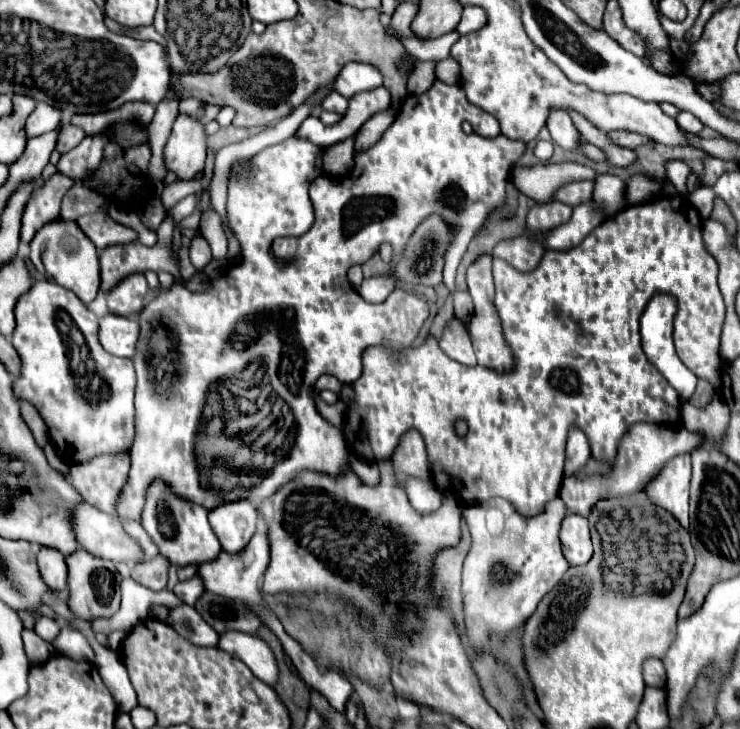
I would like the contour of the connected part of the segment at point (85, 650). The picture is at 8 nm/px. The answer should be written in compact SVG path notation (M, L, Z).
M67 624L61 626L61 632L55 638L53 648L55 648L55 652L59 652L59 654L63 654L67 658L75 658L77 662L79 660L93 662L93 650L91 650L89 642L85 640L85 636L81 632L69 628Z

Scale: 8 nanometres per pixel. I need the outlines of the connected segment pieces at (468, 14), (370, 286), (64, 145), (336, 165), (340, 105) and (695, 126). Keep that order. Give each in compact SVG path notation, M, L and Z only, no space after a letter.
M465 6L461 22L459 22L459 26L455 30L463 36L463 34L479 30L481 26L485 26L485 22L487 22L487 14L485 14L483 8L479 8L479 6Z
M373 276L373 278L365 278L363 284L359 286L359 294L367 300L367 302L383 302L391 290L395 288L391 278L385 276Z
M69 122L61 124L61 130L59 130L59 138L57 138L57 150L61 154L73 150L81 140L85 138L83 130L79 130L79 126L71 126Z
M353 138L329 146L323 154L323 170L331 176L345 176L353 170L353 166L355 166Z
M331 92L331 94L321 102L321 108L327 110L327 112L345 114L345 110L347 110L347 98L343 98L343 96L337 94L337 92Z
M679 112L677 124L679 124L683 130L691 132L691 134L699 134L699 132L703 130L703 124L701 124L695 116L691 116L691 114L687 114L687 112Z

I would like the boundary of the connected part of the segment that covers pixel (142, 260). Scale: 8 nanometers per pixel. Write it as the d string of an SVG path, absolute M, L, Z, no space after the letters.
M166 211L165 222L162 222L157 230L157 244L155 246L143 246L141 242L131 242L131 244L117 244L117 246L107 246L101 252L101 294L107 294L109 290L113 290L123 278L135 274L135 272L169 272L173 274L175 280L181 280L181 272L179 272L179 256L173 250L173 230L175 224L171 220L171 214Z

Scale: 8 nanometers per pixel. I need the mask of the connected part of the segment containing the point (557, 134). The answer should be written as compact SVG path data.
M551 110L549 118L547 118L547 128L555 140L555 144L559 144L565 150L581 150L581 134L579 130L575 130L575 124L571 122L569 112L563 110Z

